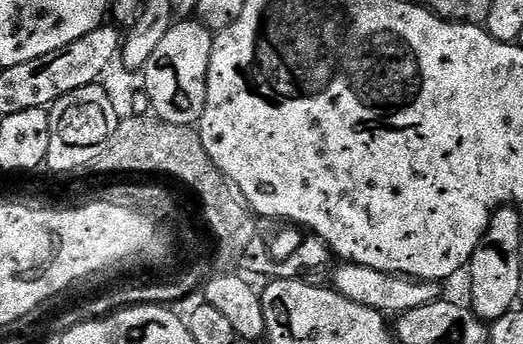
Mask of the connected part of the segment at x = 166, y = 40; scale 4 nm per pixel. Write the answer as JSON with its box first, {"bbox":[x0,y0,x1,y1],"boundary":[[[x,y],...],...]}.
{"bbox":[142,19,214,126],"boundary":[[[180,19],[166,31],[154,55],[142,70],[144,89],[148,92],[151,112],[166,123],[195,126],[206,111],[208,72],[214,48],[213,30],[195,19]]]}

